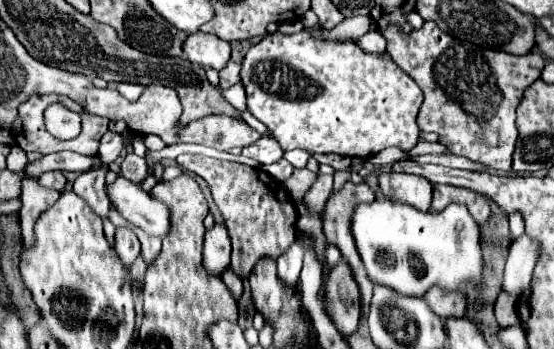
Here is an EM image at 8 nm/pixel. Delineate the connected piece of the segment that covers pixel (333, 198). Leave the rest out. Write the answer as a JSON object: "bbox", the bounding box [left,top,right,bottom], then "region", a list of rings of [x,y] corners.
{"bbox":[323,182,375,316],"region":[[[345,182],[345,186],[337,194],[329,196],[327,206],[323,210],[323,216],[325,216],[325,222],[323,222],[325,238],[327,238],[329,244],[335,244],[341,250],[343,258],[349,262],[349,266],[353,270],[353,278],[359,284],[359,292],[361,292],[361,312],[363,312],[363,316],[367,316],[367,306],[371,302],[371,294],[373,294],[375,282],[371,282],[371,278],[367,278],[367,272],[363,270],[363,260],[359,258],[359,252],[355,250],[355,240],[351,238],[351,210],[355,210],[355,206],[359,206],[359,202],[373,202],[373,200],[375,200],[375,194],[365,182],[361,182],[361,184]]]}

